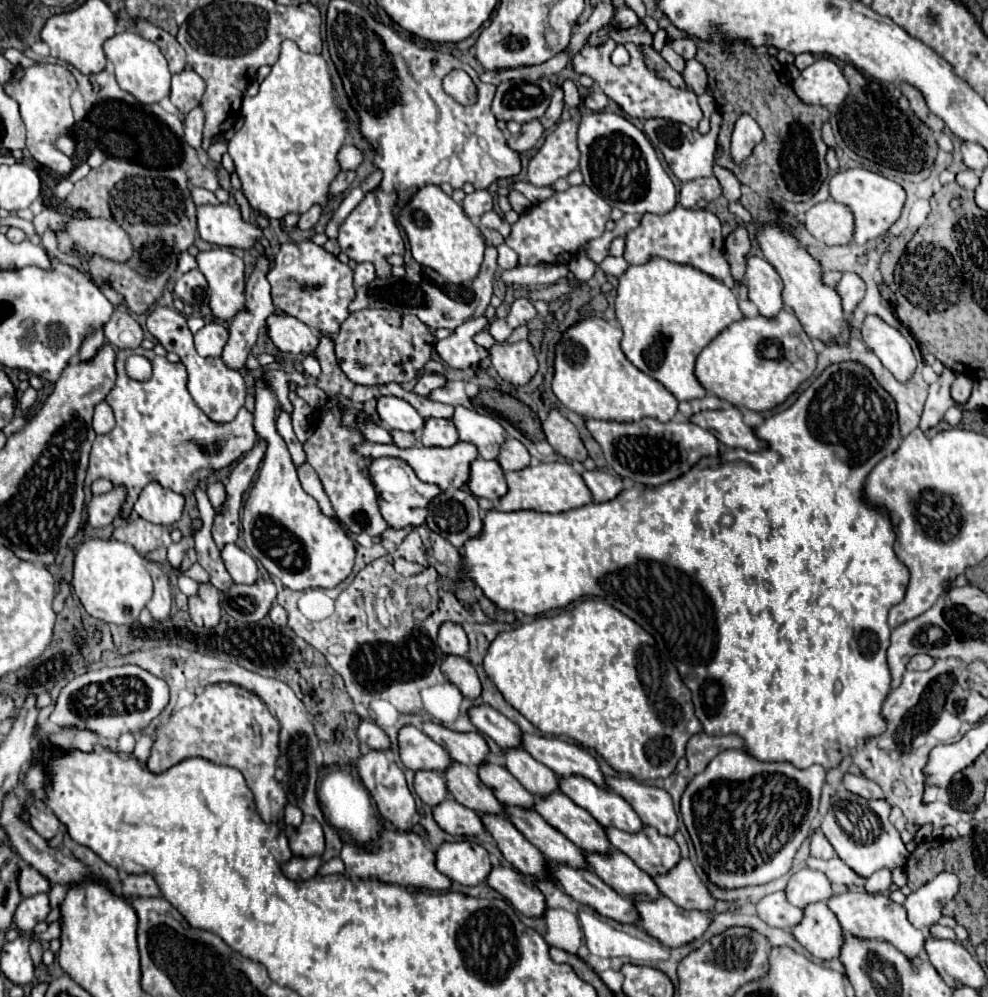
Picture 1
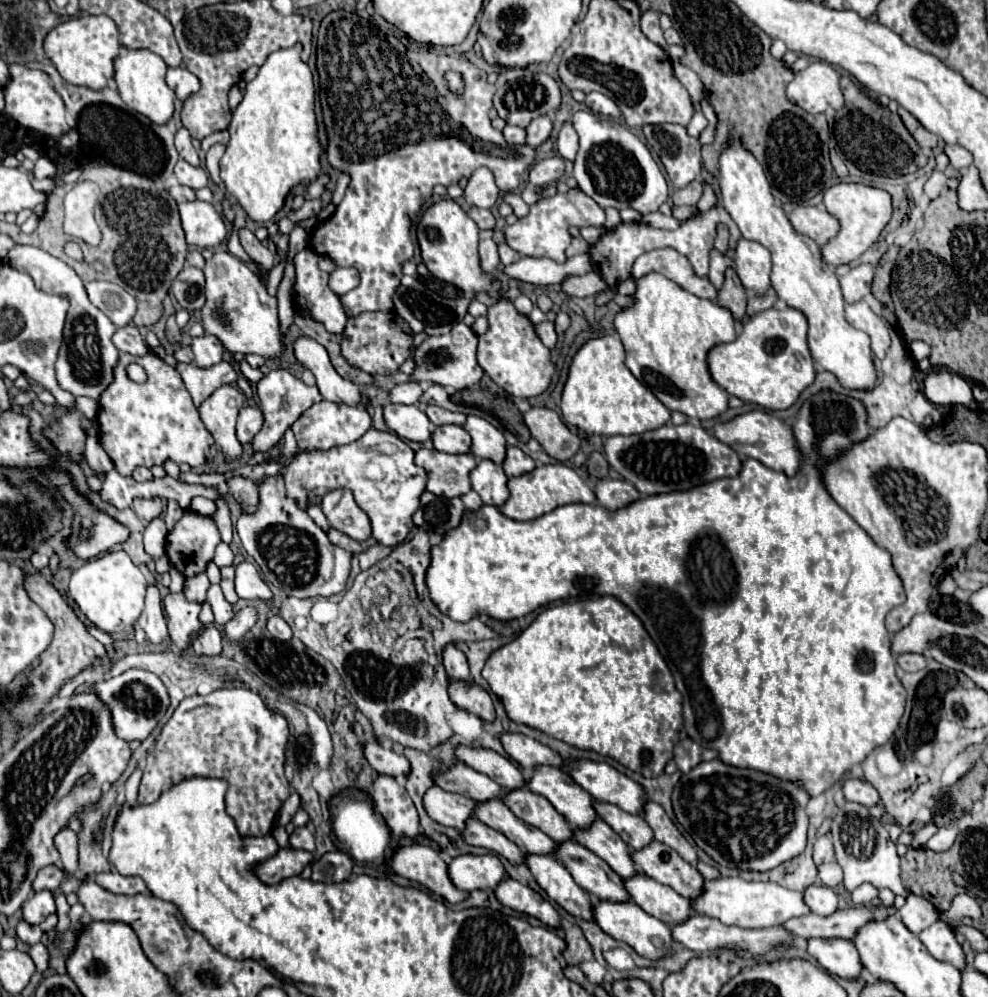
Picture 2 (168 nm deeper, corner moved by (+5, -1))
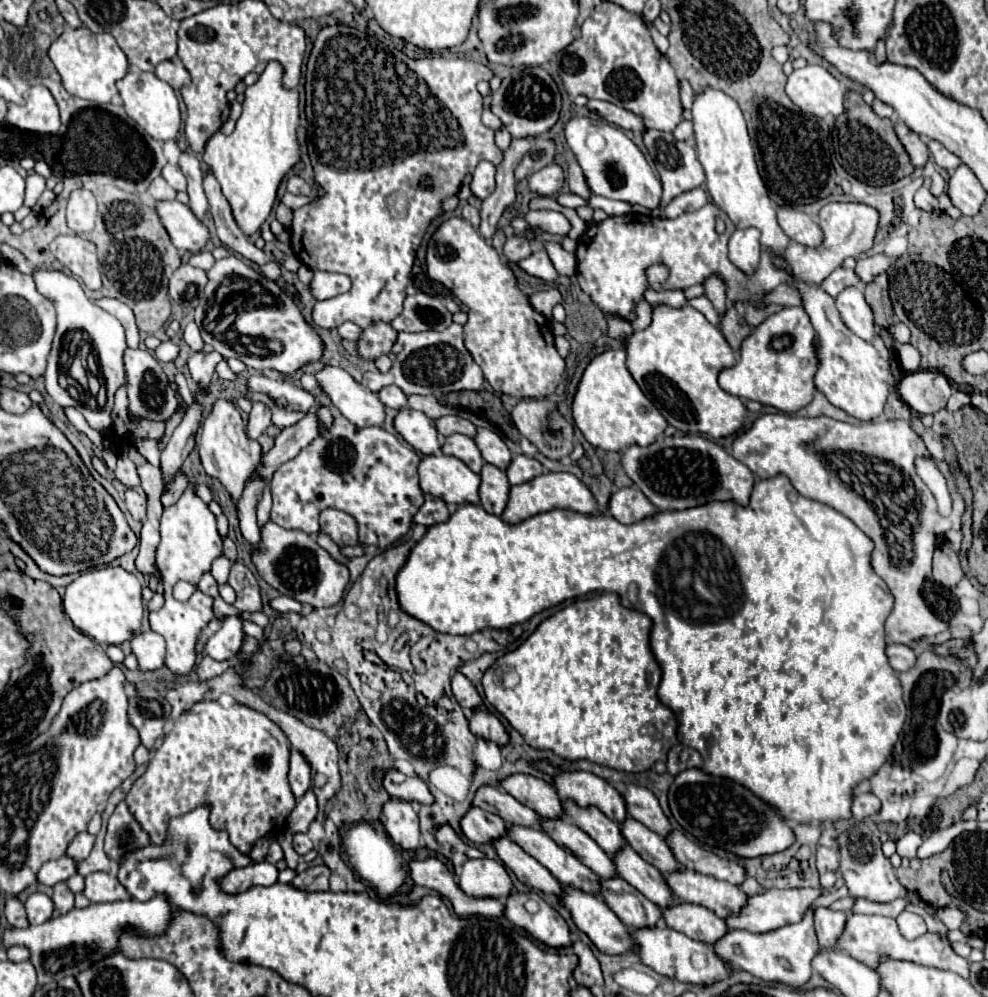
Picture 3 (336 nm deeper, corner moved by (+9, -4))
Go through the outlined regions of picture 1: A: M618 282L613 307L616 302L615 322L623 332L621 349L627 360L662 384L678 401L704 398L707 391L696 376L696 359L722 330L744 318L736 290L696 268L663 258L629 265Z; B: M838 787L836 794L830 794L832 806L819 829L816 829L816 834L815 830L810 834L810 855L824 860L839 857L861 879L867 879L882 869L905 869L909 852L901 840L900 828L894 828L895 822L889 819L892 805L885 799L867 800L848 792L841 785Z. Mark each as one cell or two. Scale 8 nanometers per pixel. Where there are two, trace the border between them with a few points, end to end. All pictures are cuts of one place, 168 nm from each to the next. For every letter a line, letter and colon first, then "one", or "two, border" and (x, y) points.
A: one
B: two, border (819, 828), (829, 842), (837, 856)

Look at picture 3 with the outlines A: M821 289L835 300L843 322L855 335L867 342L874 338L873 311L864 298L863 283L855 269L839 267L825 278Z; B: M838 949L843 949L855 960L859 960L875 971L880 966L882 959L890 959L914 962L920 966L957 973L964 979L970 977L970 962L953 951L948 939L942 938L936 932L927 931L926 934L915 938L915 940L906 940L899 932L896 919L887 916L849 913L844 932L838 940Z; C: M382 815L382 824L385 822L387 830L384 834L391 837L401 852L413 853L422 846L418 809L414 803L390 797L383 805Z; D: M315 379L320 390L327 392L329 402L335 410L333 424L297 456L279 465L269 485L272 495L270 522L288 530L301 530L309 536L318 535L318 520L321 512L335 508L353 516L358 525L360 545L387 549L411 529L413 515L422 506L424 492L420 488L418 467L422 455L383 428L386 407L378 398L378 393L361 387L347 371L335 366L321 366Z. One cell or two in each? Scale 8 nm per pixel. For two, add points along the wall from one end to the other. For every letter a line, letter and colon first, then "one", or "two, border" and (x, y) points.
A: two, border (862, 289), (855, 285), (847, 285), (835, 298)
B: one
C: one
D: two, border (335, 412), (339, 412), (358, 427), (370, 425), (382, 427)

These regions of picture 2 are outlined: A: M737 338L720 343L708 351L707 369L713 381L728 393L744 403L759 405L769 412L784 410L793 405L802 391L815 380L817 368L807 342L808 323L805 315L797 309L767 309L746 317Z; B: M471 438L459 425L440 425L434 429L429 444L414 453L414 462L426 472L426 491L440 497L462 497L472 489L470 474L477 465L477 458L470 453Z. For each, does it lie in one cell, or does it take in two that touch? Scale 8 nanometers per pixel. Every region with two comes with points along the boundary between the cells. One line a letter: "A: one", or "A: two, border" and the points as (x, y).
A: one
B: two, border (428, 444), (445, 452), (469, 453)

